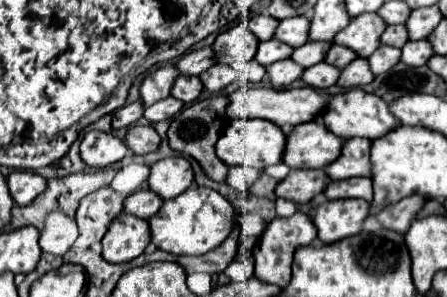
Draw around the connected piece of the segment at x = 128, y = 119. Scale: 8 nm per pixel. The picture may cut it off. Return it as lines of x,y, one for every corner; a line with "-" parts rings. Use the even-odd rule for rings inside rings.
135,101
131,105
125,105
125,107
119,107
115,113
113,113
113,129
121,129
121,127
129,127
133,125
139,117
143,115
143,105
141,101

